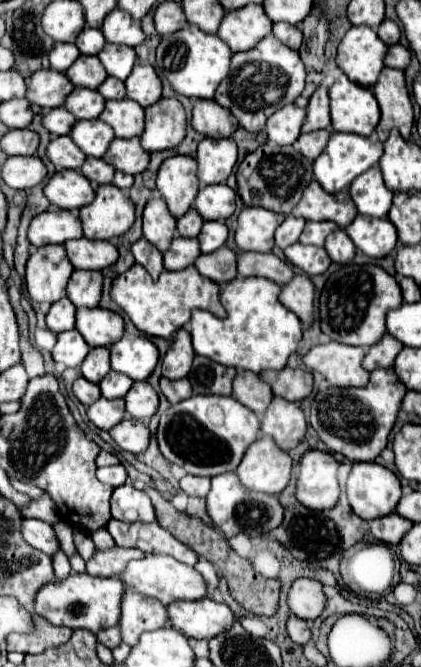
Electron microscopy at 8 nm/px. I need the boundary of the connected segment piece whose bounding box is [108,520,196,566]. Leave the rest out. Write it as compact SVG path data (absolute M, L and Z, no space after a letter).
M110 520L108 532L116 540L118 546L138 548L146 554L168 554L178 562L188 566L196 564L196 554L182 542L178 542L168 530L164 530L158 522L150 524L124 524L120 520Z

